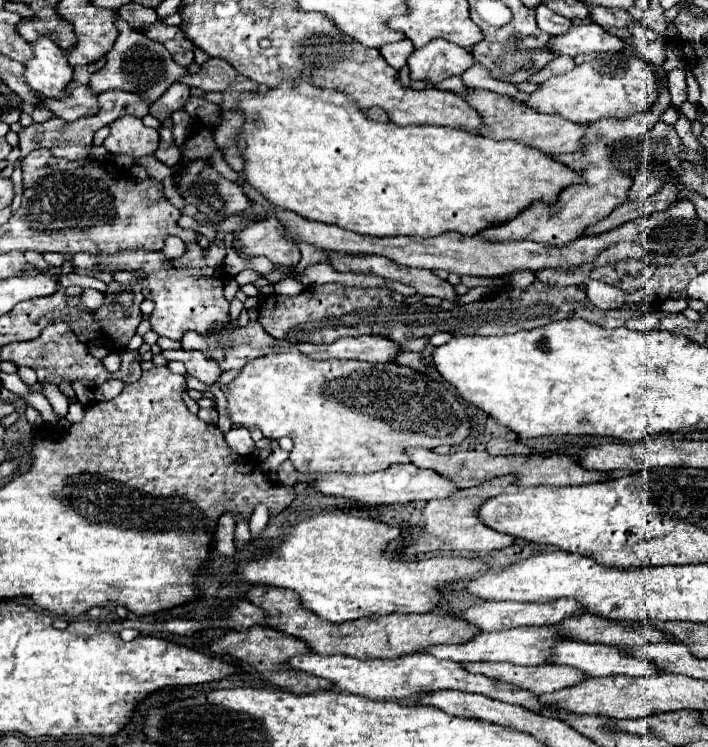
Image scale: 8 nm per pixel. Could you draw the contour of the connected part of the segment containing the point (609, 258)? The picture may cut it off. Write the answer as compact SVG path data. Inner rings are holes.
M623 241L623 243L617 243L617 245L611 245L607 247L603 253L599 253L595 265L605 265L605 263L615 263L619 259L641 259L645 257L645 249L643 245L639 243L629 243L629 241Z

